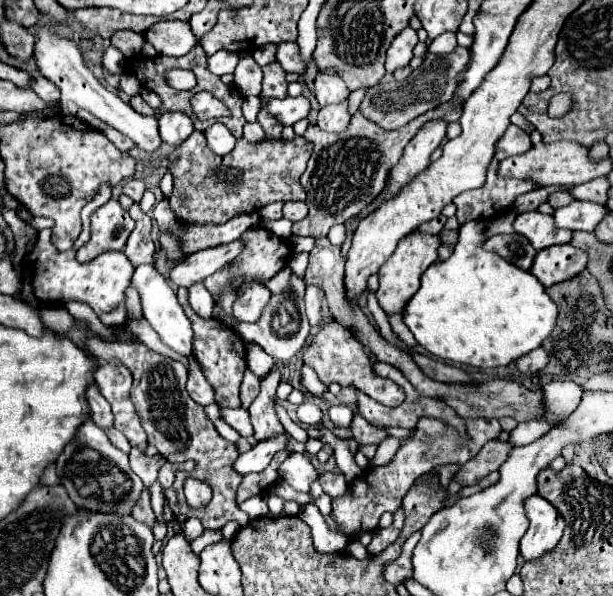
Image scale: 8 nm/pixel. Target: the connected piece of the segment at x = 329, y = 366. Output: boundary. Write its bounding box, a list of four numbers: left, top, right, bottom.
[302,316,404,406]

